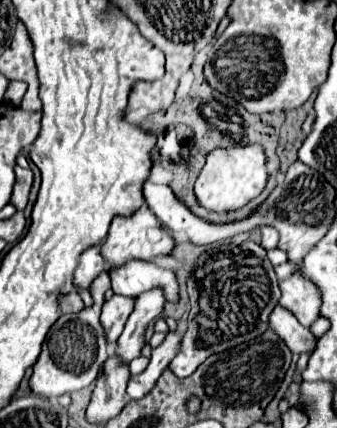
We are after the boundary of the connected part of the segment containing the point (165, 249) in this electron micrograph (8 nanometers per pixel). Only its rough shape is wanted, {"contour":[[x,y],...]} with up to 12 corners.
{"contour":[[147,203],[119,215],[103,241],[111,265],[167,255],[173,237]]}

